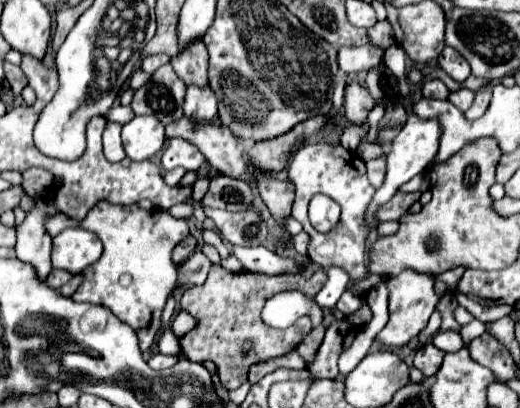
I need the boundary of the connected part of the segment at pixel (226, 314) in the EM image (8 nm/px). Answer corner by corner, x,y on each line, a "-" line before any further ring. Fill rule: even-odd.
213,265
207,281
201,287
185,289
181,297
181,309
191,313
199,321
199,325
181,339
183,353
191,361
199,363
213,361
217,365
217,375
221,379
221,385
225,389
237,389
247,379
247,371
253,363
261,363
291,353
299,345
303,335
307,335
313,327
309,317
301,317
295,325
283,331
267,327
261,319
261,309
265,301
271,295
277,295
279,291
287,289
305,291
305,295
315,297
325,281
327,281
325,271
317,271
313,279
305,281
301,275
295,273
283,273
273,277
261,273
229,273
221,265
-
245,341
253,343
253,349
247,355
243,355

